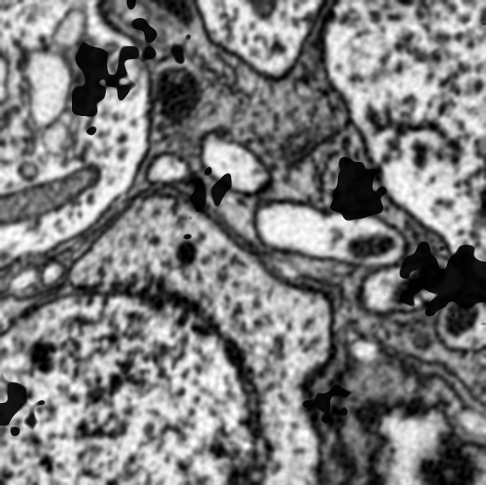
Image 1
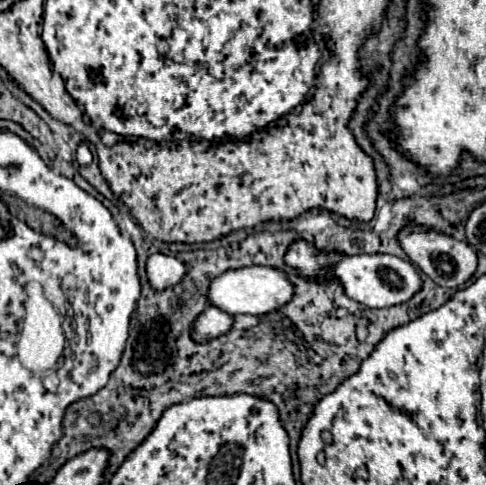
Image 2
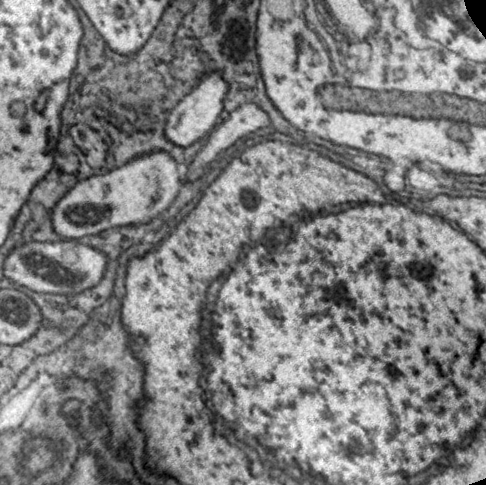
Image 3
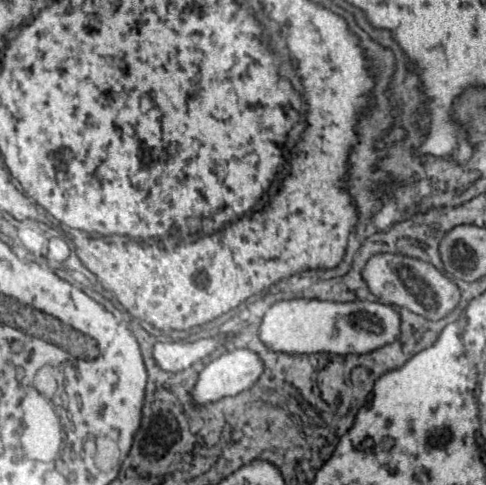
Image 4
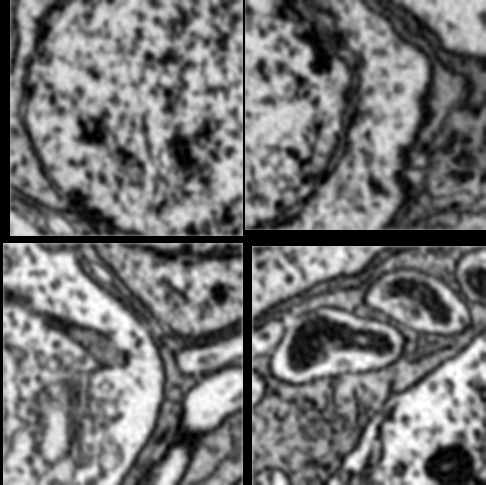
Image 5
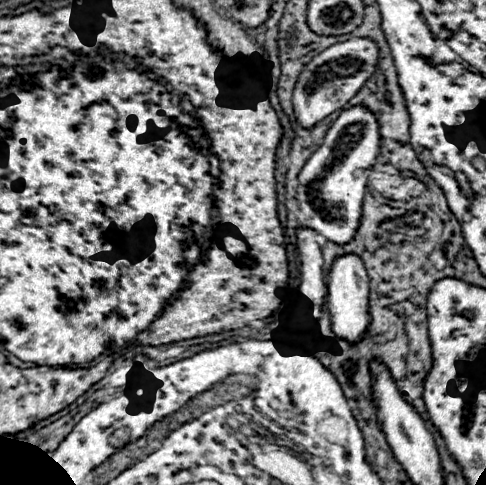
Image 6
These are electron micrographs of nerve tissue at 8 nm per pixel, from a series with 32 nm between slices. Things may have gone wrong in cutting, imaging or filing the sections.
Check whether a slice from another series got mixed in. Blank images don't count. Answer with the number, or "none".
none

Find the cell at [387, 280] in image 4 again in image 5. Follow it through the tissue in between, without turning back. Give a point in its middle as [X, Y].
[418, 300]

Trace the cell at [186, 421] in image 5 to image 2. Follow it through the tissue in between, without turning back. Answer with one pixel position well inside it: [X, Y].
[258, 292]

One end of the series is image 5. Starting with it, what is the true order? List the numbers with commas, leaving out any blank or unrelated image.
5, 6, 3, 4, 1, 2

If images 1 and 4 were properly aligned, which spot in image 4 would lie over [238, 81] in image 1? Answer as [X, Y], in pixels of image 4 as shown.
[220, 456]

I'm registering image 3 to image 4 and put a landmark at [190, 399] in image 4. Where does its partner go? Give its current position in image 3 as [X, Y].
[220, 83]

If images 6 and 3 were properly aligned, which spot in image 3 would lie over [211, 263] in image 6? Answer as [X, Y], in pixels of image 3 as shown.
[273, 215]

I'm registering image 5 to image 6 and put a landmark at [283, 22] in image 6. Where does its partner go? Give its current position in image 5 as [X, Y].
[447, 218]

